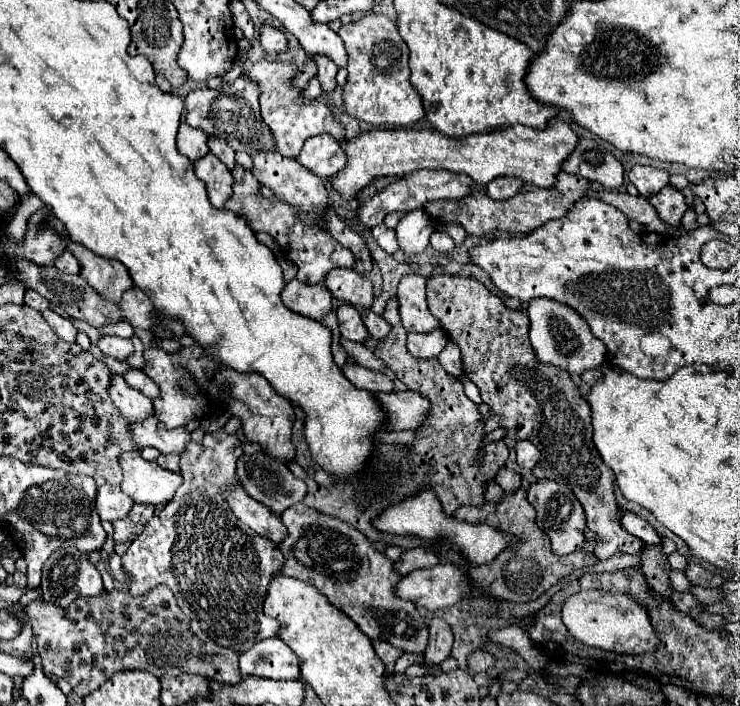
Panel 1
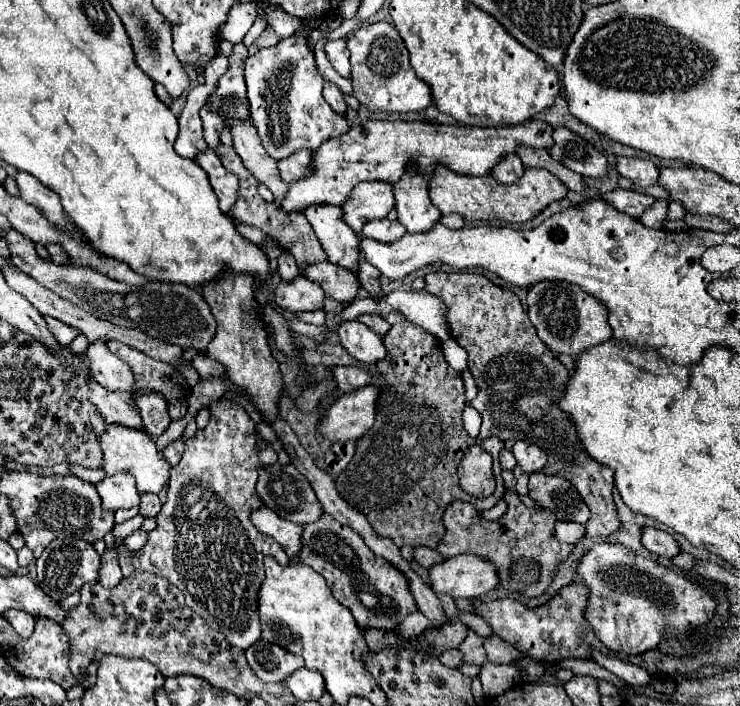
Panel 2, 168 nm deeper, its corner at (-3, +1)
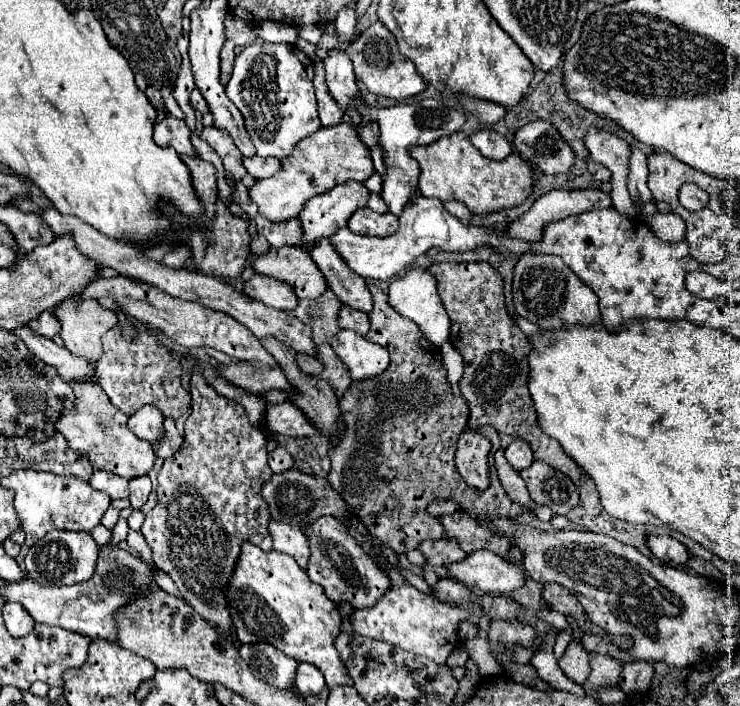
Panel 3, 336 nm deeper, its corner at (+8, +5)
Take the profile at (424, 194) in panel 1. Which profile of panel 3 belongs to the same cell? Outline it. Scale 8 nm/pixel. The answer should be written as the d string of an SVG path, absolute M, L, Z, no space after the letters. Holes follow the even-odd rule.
M345 182L339 184L335 188L331 188L329 192L321 194L321 196L313 196L311 200L305 202L301 214L299 214L299 222L301 222L301 230L303 230L303 238L301 238L301 248L305 252L311 252L311 248L321 240L321 238L331 238L339 228L343 228L349 220L349 216L357 210L363 208L369 200L369 190L361 184L361 182Z

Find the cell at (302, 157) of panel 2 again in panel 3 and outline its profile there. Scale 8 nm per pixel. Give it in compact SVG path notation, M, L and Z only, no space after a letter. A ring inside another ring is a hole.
M251 156L251 158L243 158L243 166L245 170L255 178L269 178L273 176L273 172L277 172L277 168L281 168L281 160L279 158L261 158L261 156Z

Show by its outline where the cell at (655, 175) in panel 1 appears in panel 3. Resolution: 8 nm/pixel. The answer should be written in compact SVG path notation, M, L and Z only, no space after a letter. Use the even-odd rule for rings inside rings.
M589 128L585 132L585 146L591 154L593 160L597 160L599 164L607 166L611 170L611 200L613 200L613 208L627 216L633 218L635 216L635 206L629 198L627 192L627 174L629 174L629 144L619 138L613 132L607 132L603 128Z

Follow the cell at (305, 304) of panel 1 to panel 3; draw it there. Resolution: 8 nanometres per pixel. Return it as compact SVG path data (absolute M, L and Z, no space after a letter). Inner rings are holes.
M255 274L251 280L243 282L243 292L277 310L293 310L297 306L297 296L293 296L291 288L279 280L269 280L267 276Z

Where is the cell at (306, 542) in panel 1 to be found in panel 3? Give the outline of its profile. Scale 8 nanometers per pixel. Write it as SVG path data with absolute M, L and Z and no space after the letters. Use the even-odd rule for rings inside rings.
M331 516L317 518L307 528L307 536L311 540L311 560L307 574L325 590L325 596L335 604L349 602L355 608L369 608L389 590L391 580L387 578L387 574L383 574L377 564L373 564L373 560L365 556L365 550L357 546L341 520Z

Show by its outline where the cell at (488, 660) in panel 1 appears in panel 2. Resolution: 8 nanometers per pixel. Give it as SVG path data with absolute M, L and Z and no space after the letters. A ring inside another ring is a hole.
M492 636L484 642L484 648L486 648L486 656L492 664L510 664L514 662L516 658L522 656L522 652L518 652L516 648L508 646L502 638L498 636Z

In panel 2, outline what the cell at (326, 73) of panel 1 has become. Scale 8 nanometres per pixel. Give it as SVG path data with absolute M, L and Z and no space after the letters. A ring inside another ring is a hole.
M328 80L324 82L324 100L326 100L336 112L346 114L348 106L346 106L346 102L344 102L344 98L342 98L340 88L338 88L334 82L328 82Z

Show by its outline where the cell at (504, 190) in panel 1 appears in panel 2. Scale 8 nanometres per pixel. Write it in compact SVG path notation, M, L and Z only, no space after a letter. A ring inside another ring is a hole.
M508 156L504 158L494 170L492 176L500 182L500 184L516 184L516 180L520 180L524 174L524 164L518 156Z

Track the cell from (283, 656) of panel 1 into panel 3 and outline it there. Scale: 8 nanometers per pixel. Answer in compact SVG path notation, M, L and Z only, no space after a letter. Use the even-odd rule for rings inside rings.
M265 642L243 644L239 654L249 664L253 676L263 680L265 684L273 688L281 688L281 690L295 690L293 678L295 678L299 662L293 660L291 656L283 654L281 650Z

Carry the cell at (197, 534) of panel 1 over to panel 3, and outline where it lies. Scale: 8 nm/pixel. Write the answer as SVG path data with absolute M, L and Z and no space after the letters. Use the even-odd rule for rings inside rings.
M193 368L191 376L191 414L185 422L183 438L185 440L177 454L167 458L159 472L159 502L151 512L147 512L141 532L153 552L155 566L171 576L193 610L207 622L217 624L221 630L233 632L229 608L225 602L225 588L237 564L241 542L249 540L267 552L273 546L271 534L267 530L271 514L267 502L261 496L261 486L273 474L267 464L267 438L263 432L257 432L257 428L251 426L241 404L229 398L221 398L213 388L207 386L199 368Z

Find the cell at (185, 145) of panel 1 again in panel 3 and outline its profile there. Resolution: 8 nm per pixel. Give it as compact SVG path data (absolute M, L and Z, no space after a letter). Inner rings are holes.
M167 116L163 122L159 122L155 126L155 134L153 134L153 140L167 148L175 148L177 154L185 154L185 156L195 156L195 148L189 140L191 136L191 130L187 128L187 124L183 120L177 120L173 116Z

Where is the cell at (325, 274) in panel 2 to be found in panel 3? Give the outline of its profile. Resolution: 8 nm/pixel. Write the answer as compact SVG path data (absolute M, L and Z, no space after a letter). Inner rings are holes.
M299 246L269 248L269 252L253 258L251 268L257 274L289 284L297 298L317 298L327 290L325 278L315 268L311 256Z

